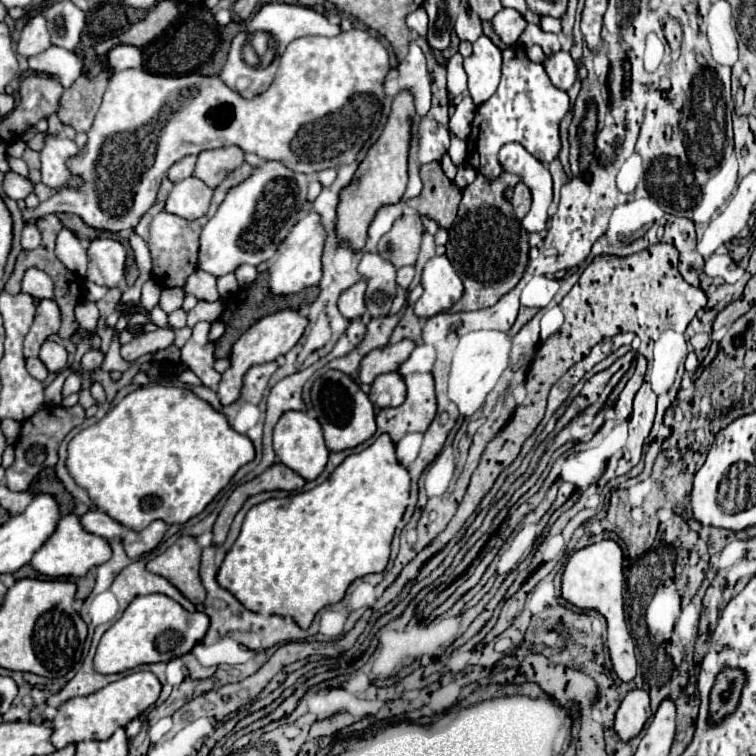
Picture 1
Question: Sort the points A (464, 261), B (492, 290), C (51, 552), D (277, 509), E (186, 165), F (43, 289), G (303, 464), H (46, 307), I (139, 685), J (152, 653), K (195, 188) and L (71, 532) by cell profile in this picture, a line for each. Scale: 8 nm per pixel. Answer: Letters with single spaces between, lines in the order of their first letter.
A B
C L
D
E
F
G
H
I
J
K

